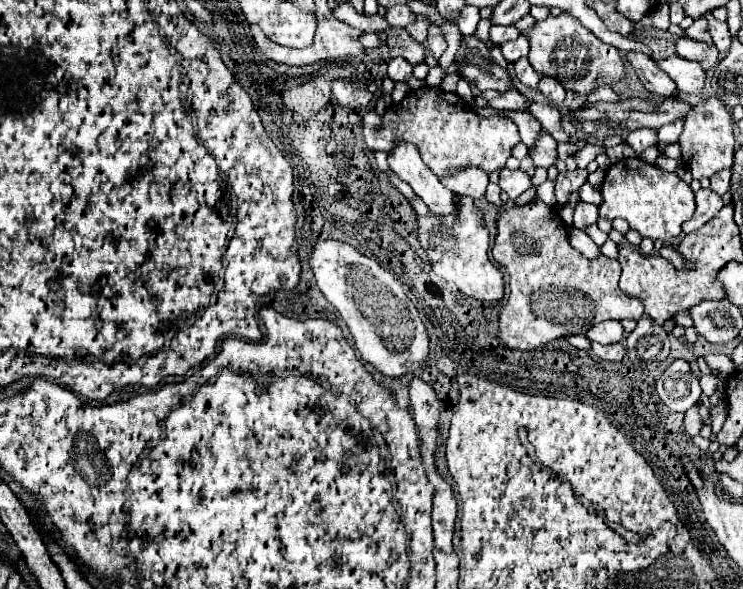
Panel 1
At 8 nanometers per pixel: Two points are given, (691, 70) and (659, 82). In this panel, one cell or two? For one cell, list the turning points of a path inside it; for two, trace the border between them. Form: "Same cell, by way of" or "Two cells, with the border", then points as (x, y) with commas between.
Two cells, with the border (657, 64), (659, 69), (667, 72), (667, 75), (677, 84), (681, 95)

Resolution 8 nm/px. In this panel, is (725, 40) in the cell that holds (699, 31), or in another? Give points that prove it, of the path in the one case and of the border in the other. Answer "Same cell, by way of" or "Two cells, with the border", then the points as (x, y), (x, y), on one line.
Two cells, with the border (703, 16), (707, 20), (707, 23), (709, 24), (709, 33), (711, 33), (713, 43), (715, 43), (714, 46)

